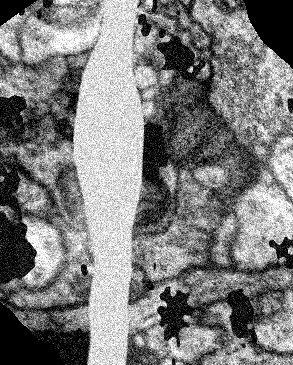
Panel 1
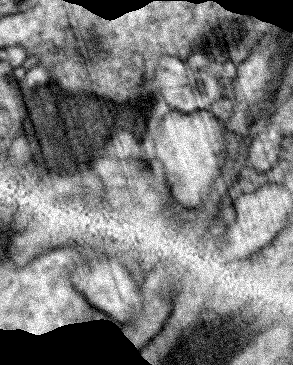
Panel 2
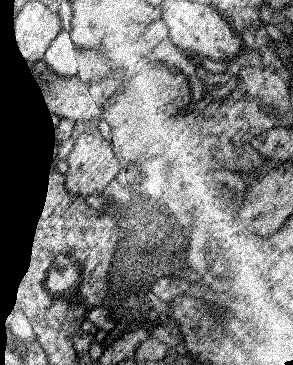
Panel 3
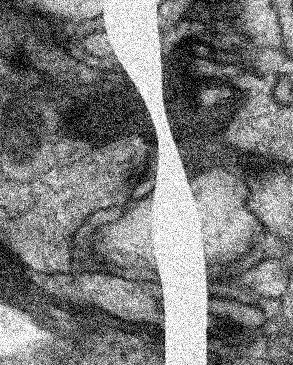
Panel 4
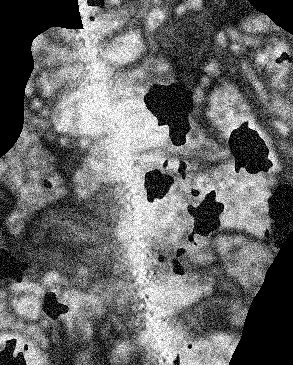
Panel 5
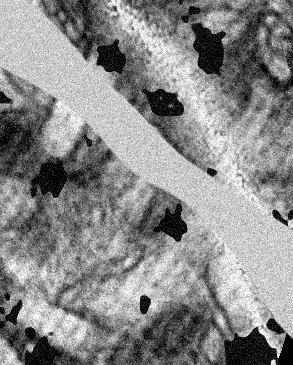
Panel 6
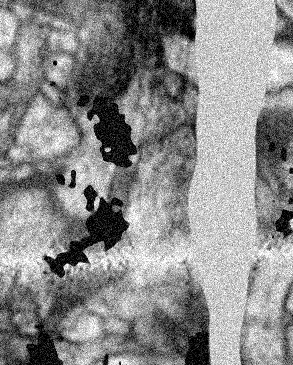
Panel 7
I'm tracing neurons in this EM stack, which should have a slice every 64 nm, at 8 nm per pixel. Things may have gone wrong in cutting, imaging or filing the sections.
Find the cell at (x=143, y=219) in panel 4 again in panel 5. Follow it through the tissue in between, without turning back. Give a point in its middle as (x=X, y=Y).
(x=138, y=112)

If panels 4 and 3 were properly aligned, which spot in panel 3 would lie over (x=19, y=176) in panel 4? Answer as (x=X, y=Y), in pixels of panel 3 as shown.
(x=228, y=178)

